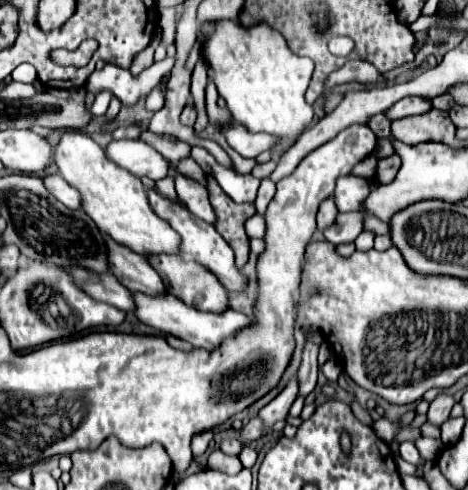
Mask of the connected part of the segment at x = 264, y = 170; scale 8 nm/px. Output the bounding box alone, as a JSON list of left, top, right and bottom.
[251,160,277,180]

